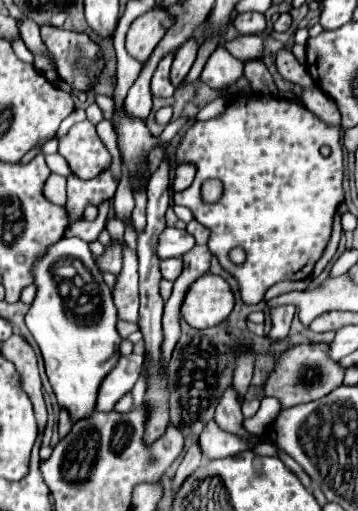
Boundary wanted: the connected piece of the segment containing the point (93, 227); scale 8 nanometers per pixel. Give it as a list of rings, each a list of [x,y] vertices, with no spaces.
[[[104,201],[98,206],[98,215],[95,220],[91,220],[91,222],[75,222],[75,224],[71,224],[71,226],[67,228],[65,234],[67,234],[67,236],[79,236],[79,238],[85,240],[85,242],[95,240],[95,238],[99,236],[99,232],[103,230],[103,226],[105,226],[109,206],[110,201]]]

